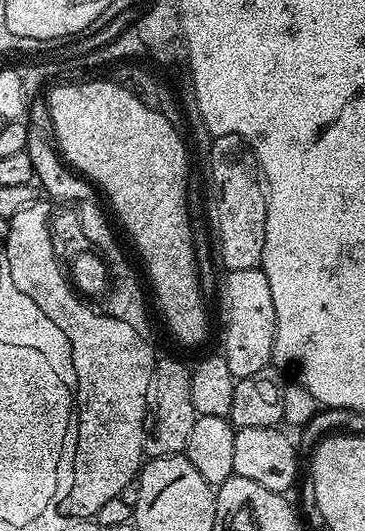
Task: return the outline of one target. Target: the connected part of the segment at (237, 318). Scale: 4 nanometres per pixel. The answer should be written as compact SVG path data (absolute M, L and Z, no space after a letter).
M261 266L226 271L224 295L225 291L230 320L226 323L224 354L228 369L232 369L235 380L240 380L271 366L276 341L276 305L272 305L272 289L268 289L268 277Z

